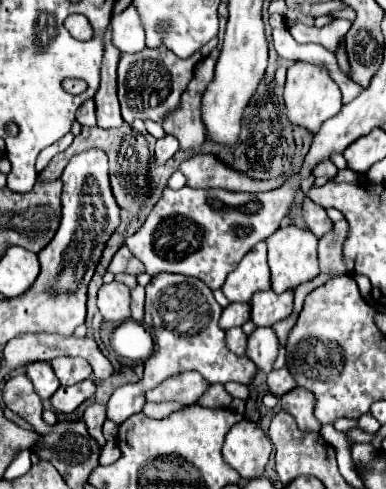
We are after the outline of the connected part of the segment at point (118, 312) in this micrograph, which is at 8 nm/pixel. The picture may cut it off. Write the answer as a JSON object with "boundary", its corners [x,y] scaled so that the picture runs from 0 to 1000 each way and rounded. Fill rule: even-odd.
{"boundary":[[[311,577],[269,581],[254,593],[254,634],[269,654],[316,663],[337,650],[337,589]]]}

